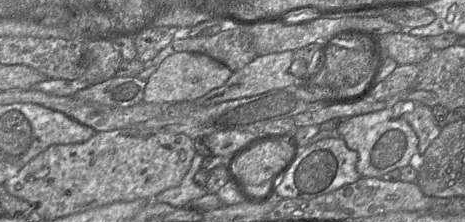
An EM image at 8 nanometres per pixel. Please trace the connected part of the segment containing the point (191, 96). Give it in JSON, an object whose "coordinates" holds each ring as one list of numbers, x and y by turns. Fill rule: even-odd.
{"coordinates":[[175,52,166,57,147,80,143,101,147,103,190,102,221,87,232,73,226,65,208,55]]}

